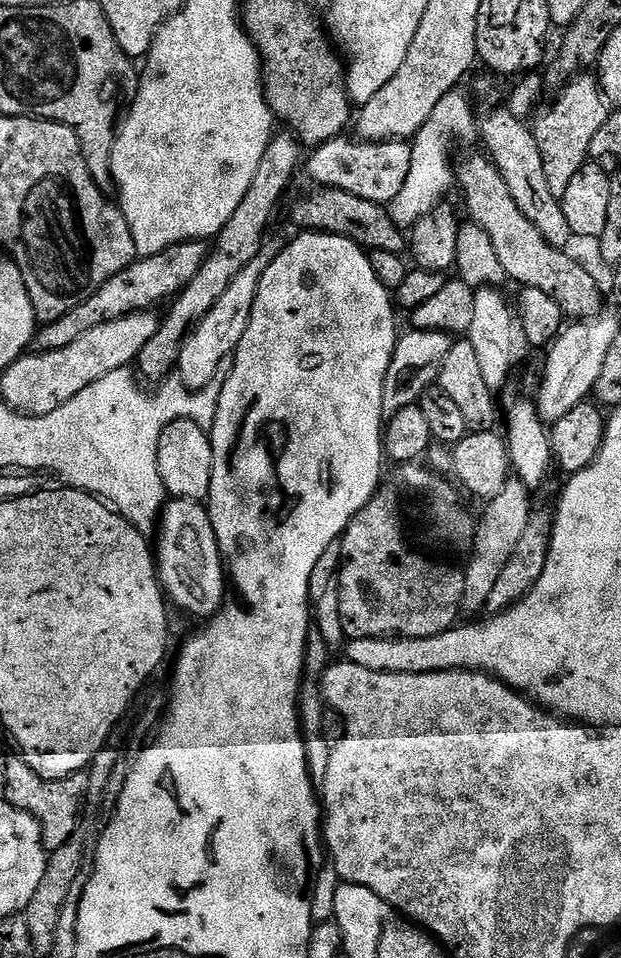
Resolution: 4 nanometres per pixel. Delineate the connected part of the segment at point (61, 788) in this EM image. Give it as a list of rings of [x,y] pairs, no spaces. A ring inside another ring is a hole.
[[[19,755],[8,756],[6,762],[6,788],[3,799],[9,804],[18,806],[18,810],[26,810],[40,823],[40,833],[44,839],[44,851],[52,853],[64,846],[71,836],[80,828],[80,807],[85,807],[88,795],[87,771],[75,772],[72,776],[47,780],[30,770],[28,763]]]

